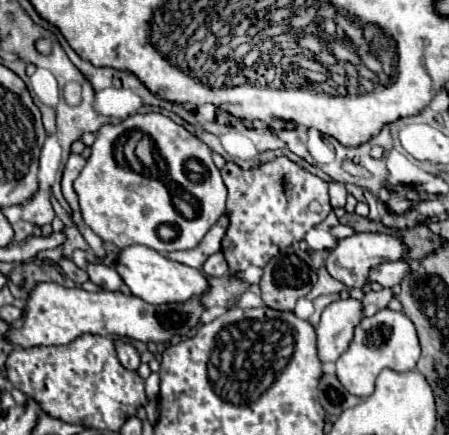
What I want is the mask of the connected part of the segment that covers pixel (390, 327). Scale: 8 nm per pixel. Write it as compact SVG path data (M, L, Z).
M389 308L377 312L371 318L363 318L355 328L355 338L347 352L343 352L337 360L337 378L355 396L367 398L373 394L375 378L383 368L393 368L397 372L413 370L421 354L421 346L417 340L417 332L413 322L403 312L393 312Z

